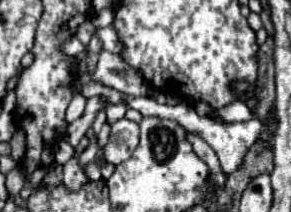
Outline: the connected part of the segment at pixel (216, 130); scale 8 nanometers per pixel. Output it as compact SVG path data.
M140 96L140 98L128 100L128 108L138 110L142 116L160 116L160 118L176 120L186 132L192 132L192 134L200 136L200 138L216 152L216 156L218 156L218 160L220 160L220 164L222 164L224 174L236 172L236 170L244 164L246 152L254 146L254 142L260 138L260 132L262 132L262 122L260 122L258 118L252 118L252 120L240 122L240 124L224 124L224 122L220 122L220 120L200 116L200 114L194 110L194 106L188 106L188 104L164 106L164 104L158 104L158 102L156 102L154 98L150 98L150 96Z

